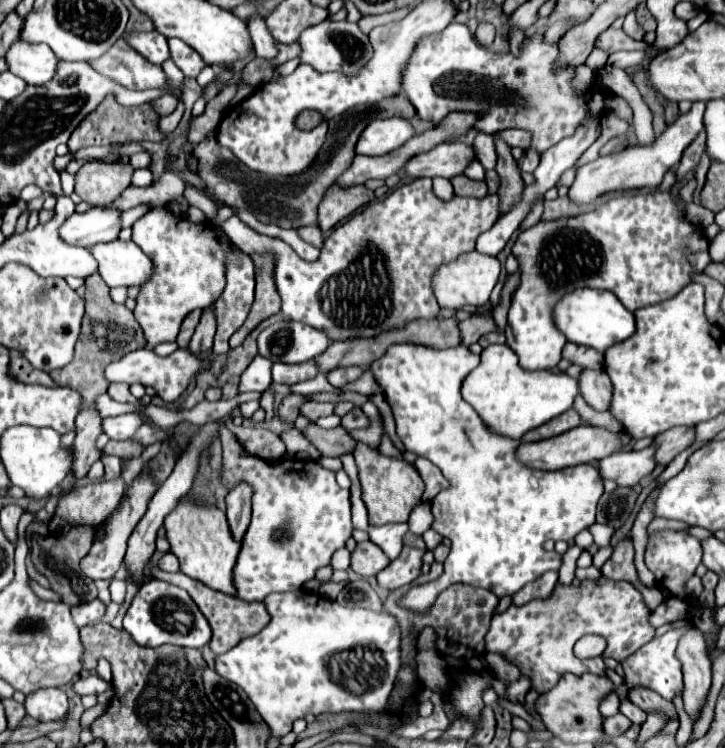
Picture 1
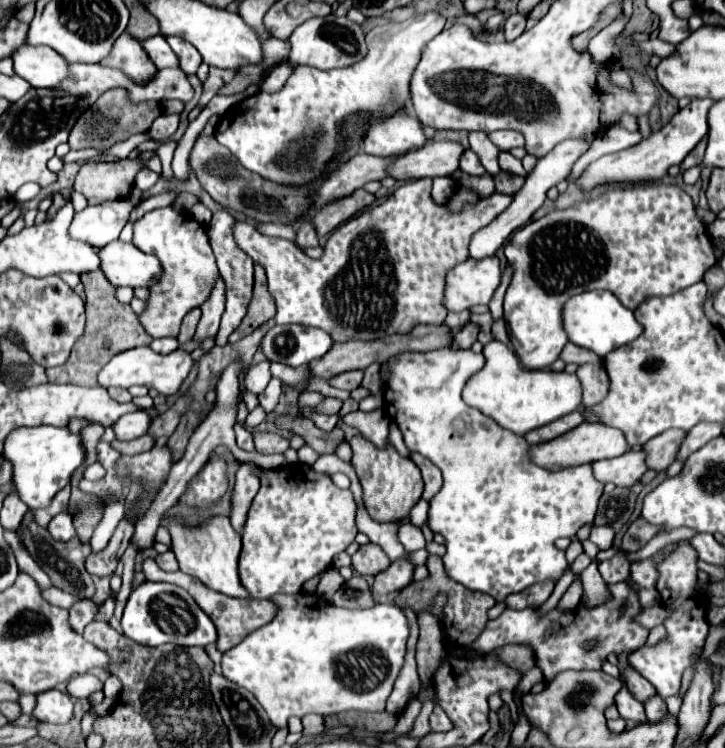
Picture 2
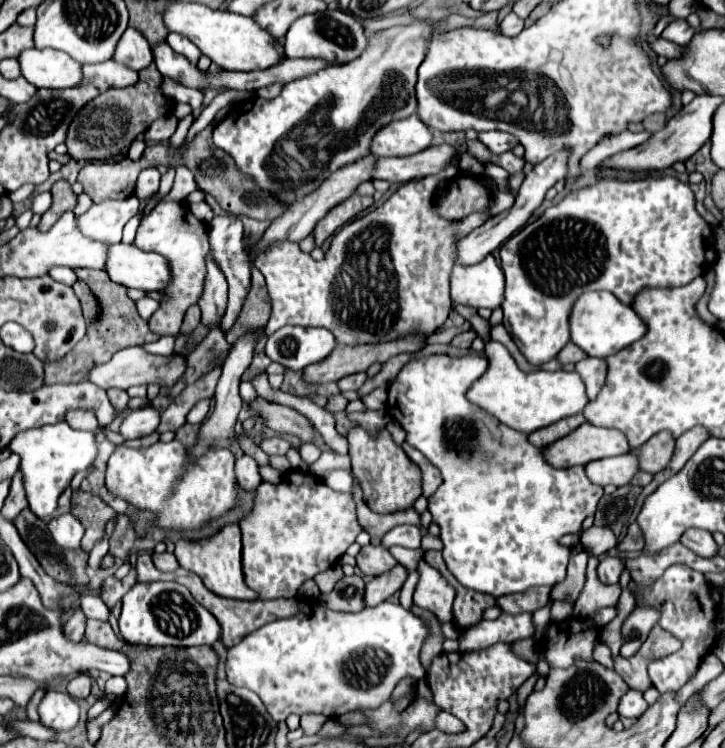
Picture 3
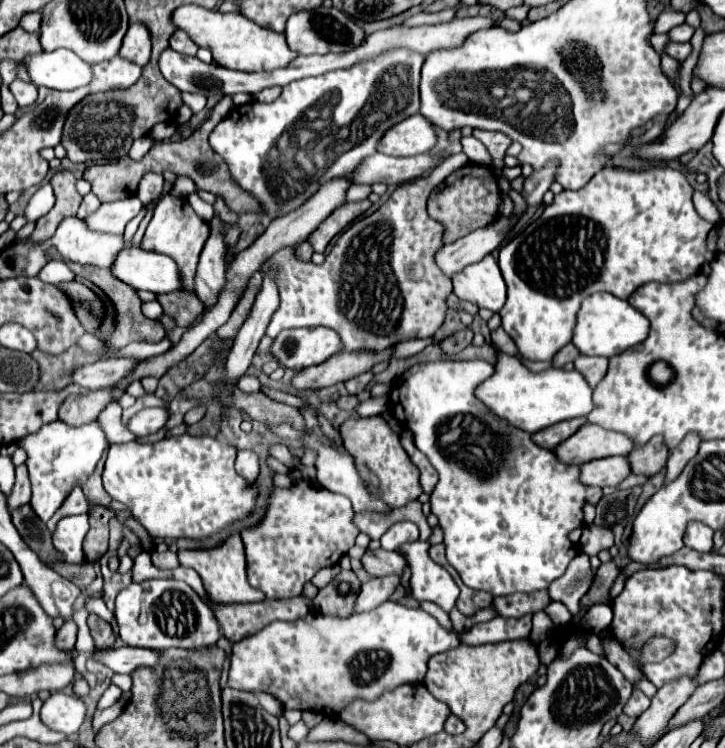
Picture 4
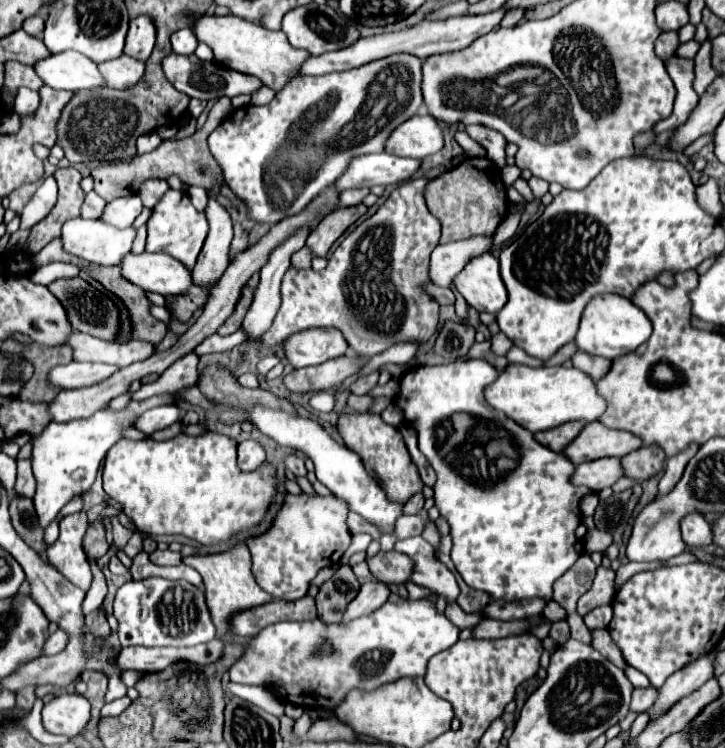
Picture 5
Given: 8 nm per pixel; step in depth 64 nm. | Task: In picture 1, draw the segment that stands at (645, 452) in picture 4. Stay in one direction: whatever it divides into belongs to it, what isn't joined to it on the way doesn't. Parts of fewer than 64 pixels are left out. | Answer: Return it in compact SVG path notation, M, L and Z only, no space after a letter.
M672 428L656 438L654 444L658 444L656 462L658 464L670 464L674 456L678 456L682 450L692 446L692 440L696 440L694 428Z

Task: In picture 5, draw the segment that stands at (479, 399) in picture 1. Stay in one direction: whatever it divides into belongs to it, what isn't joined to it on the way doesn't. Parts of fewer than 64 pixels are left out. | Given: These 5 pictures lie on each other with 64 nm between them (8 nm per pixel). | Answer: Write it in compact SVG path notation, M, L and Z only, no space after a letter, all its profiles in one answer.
M508 364L500 372L498 380L484 388L484 398L492 408L504 412L508 418L516 420L530 432L550 430L572 420L592 422L606 410L606 402L596 392L596 384L592 382L592 378L578 368L564 366L530 368L522 364Z

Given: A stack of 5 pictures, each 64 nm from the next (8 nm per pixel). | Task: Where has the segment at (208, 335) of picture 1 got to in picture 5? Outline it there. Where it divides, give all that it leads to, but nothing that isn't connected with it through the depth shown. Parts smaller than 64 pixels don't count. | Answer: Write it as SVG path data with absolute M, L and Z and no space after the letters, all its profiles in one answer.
M216 200L208 202L206 218L210 224L210 232L198 256L198 262L192 270L192 276L196 286L212 290L218 284L220 276L224 274L226 266L230 264L228 250L230 250L234 232L232 232L232 222L228 212Z

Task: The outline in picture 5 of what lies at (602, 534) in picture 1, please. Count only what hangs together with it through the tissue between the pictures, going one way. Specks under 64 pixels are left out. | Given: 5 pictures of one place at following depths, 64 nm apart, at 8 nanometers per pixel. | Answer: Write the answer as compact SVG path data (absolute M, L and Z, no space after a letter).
M588 530L586 536L582 538L584 544L584 552L592 554L592 552L604 552L610 544L612 544L612 534L604 532L604 530Z

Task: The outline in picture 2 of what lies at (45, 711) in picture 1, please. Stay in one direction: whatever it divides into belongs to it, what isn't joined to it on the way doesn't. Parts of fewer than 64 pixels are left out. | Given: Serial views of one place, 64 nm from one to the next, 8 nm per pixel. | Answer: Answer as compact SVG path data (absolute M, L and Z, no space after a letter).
M48 690L36 696L36 706L32 710L32 716L38 722L48 722L48 724L64 724L72 716L72 702L66 692L60 690Z

